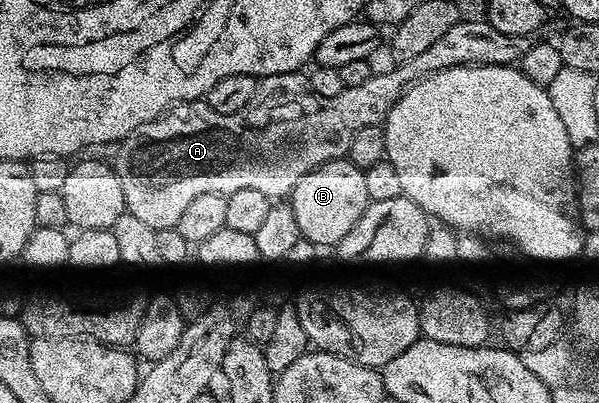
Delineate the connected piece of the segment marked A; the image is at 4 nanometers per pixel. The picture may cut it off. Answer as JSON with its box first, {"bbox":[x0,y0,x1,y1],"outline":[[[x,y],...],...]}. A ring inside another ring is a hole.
{"bbox":[112,18,532,229],"outline":[[[463,18],[456,22],[456,26],[452,26],[447,32],[436,41],[433,46],[428,46],[428,50],[424,50],[416,58],[411,60],[401,61],[391,72],[382,72],[372,74],[368,78],[368,82],[363,82],[361,86],[352,86],[351,88],[343,88],[340,94],[336,94],[336,98],[324,98],[320,94],[311,92],[305,87],[302,88],[298,84],[286,84],[282,88],[282,101],[278,101],[278,96],[272,89],[263,87],[252,98],[252,102],[248,102],[248,106],[244,106],[244,110],[236,110],[236,114],[216,114],[216,110],[208,107],[203,107],[202,112],[194,112],[191,116],[170,116],[174,114],[166,114],[156,120],[150,120],[146,124],[141,124],[140,127],[133,132],[132,135],[121,141],[119,146],[119,157],[116,158],[112,165],[114,173],[120,178],[120,186],[124,189],[124,202],[126,210],[132,214],[136,214],[136,218],[141,218],[147,226],[152,226],[154,229],[160,228],[177,228],[180,214],[184,214],[184,210],[191,204],[200,194],[224,194],[226,197],[231,196],[236,190],[260,190],[264,194],[268,194],[271,198],[286,198],[289,197],[290,191],[296,186],[296,182],[300,182],[300,178],[304,178],[304,174],[308,174],[312,170],[316,170],[321,164],[326,164],[329,160],[340,160],[347,155],[349,146],[352,145],[352,138],[364,126],[372,126],[373,124],[381,125],[385,121],[386,115],[389,114],[390,108],[404,93],[406,89],[414,83],[415,80],[422,80],[425,76],[436,74],[440,70],[448,70],[449,68],[459,68],[465,64],[477,66],[479,64],[505,64],[514,66],[521,61],[522,55],[530,49],[532,40],[528,36],[517,36],[516,34],[504,34],[500,30],[496,30],[496,26],[492,26],[484,18],[478,20],[469,20]]]}

